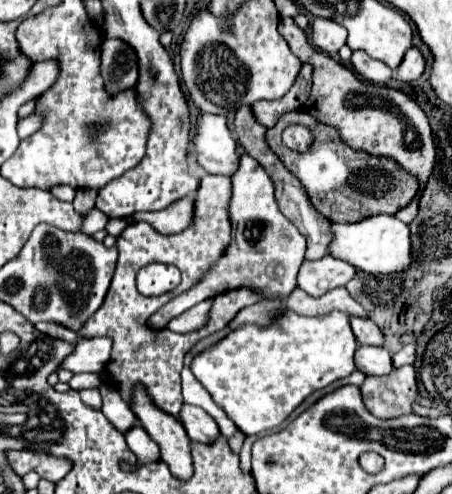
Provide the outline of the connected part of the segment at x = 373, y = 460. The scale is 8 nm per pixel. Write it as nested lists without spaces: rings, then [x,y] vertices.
[[[364,453],[360,457],[360,465],[364,471],[380,471],[384,467],[384,459],[378,453]]]

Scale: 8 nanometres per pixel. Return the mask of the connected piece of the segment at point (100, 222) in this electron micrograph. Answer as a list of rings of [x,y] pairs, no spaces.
[[[90,209],[90,211],[82,213],[82,225],[80,225],[78,233],[94,235],[96,231],[104,229],[106,221],[108,221],[108,219],[106,219],[106,215],[104,215],[104,213],[100,213],[100,211],[96,211],[96,209]]]

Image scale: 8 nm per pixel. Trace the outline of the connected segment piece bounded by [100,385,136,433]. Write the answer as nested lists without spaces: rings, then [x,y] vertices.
[[[102,385],[100,393],[102,393],[102,413],[106,415],[106,419],[116,429],[120,429],[122,433],[126,433],[136,423],[136,417],[128,409],[128,403],[120,397],[120,393],[116,391],[116,387]]]

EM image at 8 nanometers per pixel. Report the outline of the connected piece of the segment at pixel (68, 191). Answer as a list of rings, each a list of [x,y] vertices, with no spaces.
[[[56,185],[56,187],[50,189],[50,193],[56,195],[60,201],[70,201],[70,203],[74,201],[74,195],[76,195],[76,191],[68,185]]]

